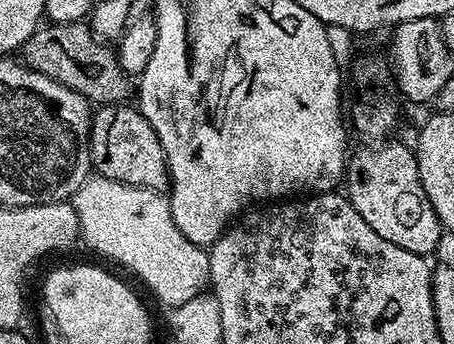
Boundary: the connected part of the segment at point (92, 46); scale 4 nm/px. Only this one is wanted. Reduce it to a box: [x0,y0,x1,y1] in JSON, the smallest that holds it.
[22,24,133,106]

